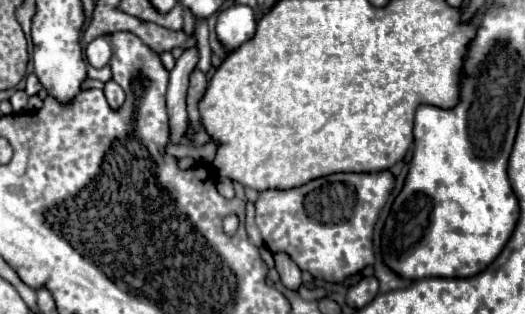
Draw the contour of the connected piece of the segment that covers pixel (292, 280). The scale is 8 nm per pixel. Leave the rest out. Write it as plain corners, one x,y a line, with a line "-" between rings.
284,253
274,255
274,261
276,261
276,269
280,273
282,285
286,289
296,291
302,283
302,275
300,275
300,269
296,267
296,263
292,263
292,259
288,259
288,255
284,255

